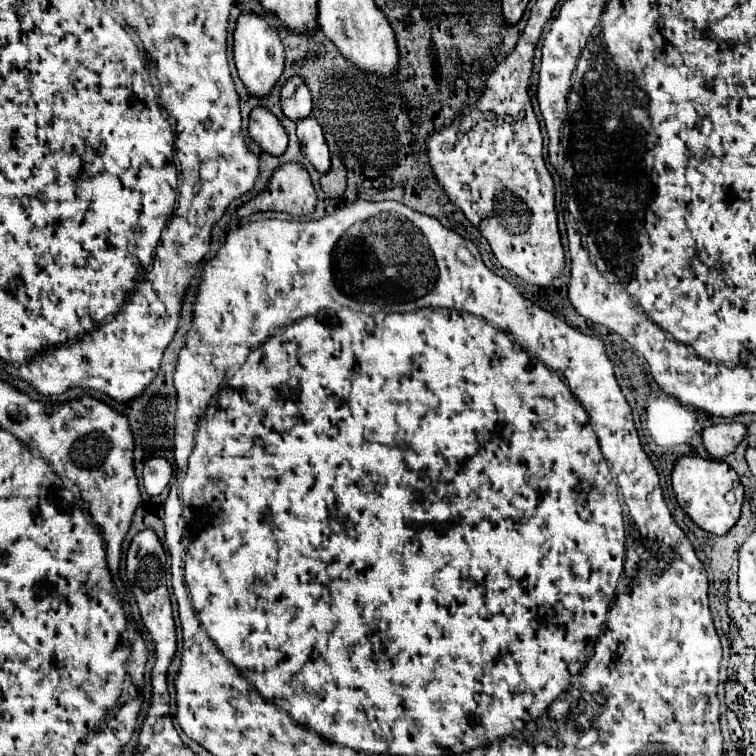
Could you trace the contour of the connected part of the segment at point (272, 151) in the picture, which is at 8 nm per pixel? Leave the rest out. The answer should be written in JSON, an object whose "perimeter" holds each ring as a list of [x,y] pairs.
{"perimeter":[[[257,107],[249,115],[249,127],[247,127],[251,139],[261,147],[261,151],[269,155],[283,155],[287,149],[287,133],[279,119],[269,113],[263,107]]]}

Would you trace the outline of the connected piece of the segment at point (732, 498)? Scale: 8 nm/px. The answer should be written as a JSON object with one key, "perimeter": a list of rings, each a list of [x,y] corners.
{"perimeter":[[[691,455],[679,457],[671,471],[671,485],[677,503],[701,529],[715,535],[725,535],[737,523],[743,503],[743,485],[739,481],[739,475],[725,461]]]}

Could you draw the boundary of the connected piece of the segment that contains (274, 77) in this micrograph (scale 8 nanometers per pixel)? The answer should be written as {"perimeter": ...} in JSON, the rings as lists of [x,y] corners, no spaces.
{"perimeter":[[[241,13],[241,17],[237,19],[233,49],[235,49],[235,67],[237,67],[239,79],[247,87],[247,91],[257,99],[271,95],[275,83],[279,81],[279,77],[283,73],[283,61],[285,61],[283,45],[281,45],[277,31],[273,27],[269,27],[255,13]]]}

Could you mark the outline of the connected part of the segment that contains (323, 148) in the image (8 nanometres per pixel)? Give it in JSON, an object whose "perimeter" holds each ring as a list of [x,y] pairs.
{"perimeter":[[[307,117],[297,123],[297,137],[301,141],[301,153],[309,163],[323,175],[331,167],[331,155],[323,137],[319,123],[313,117]]]}

